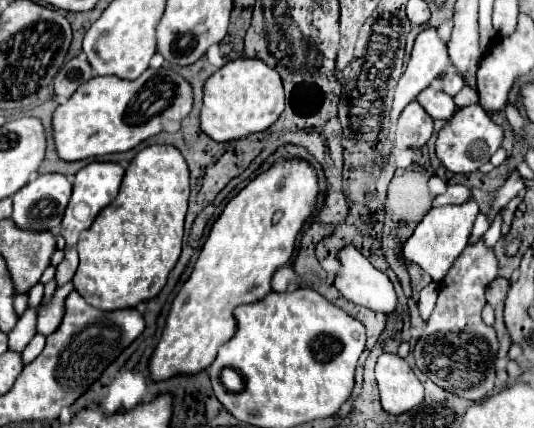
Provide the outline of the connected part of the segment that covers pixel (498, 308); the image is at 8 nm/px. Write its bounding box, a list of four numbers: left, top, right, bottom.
[487,278,511,358]

